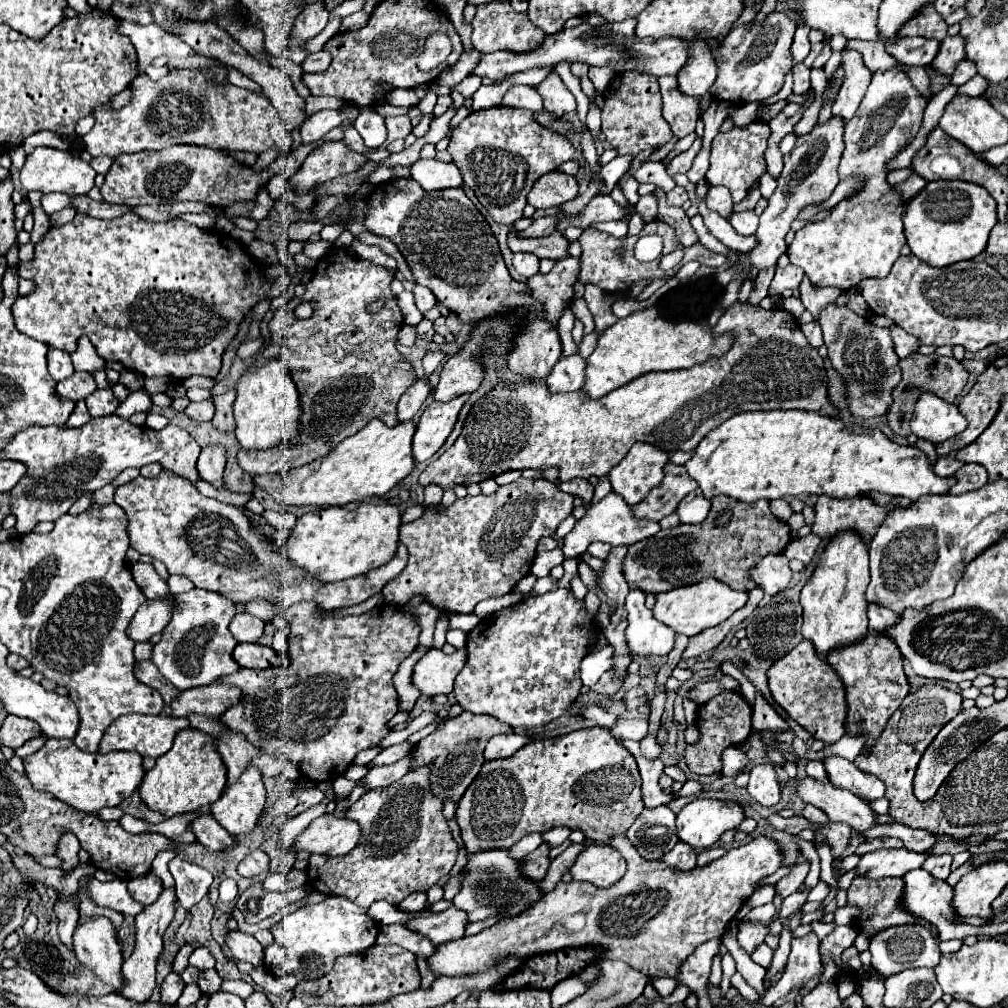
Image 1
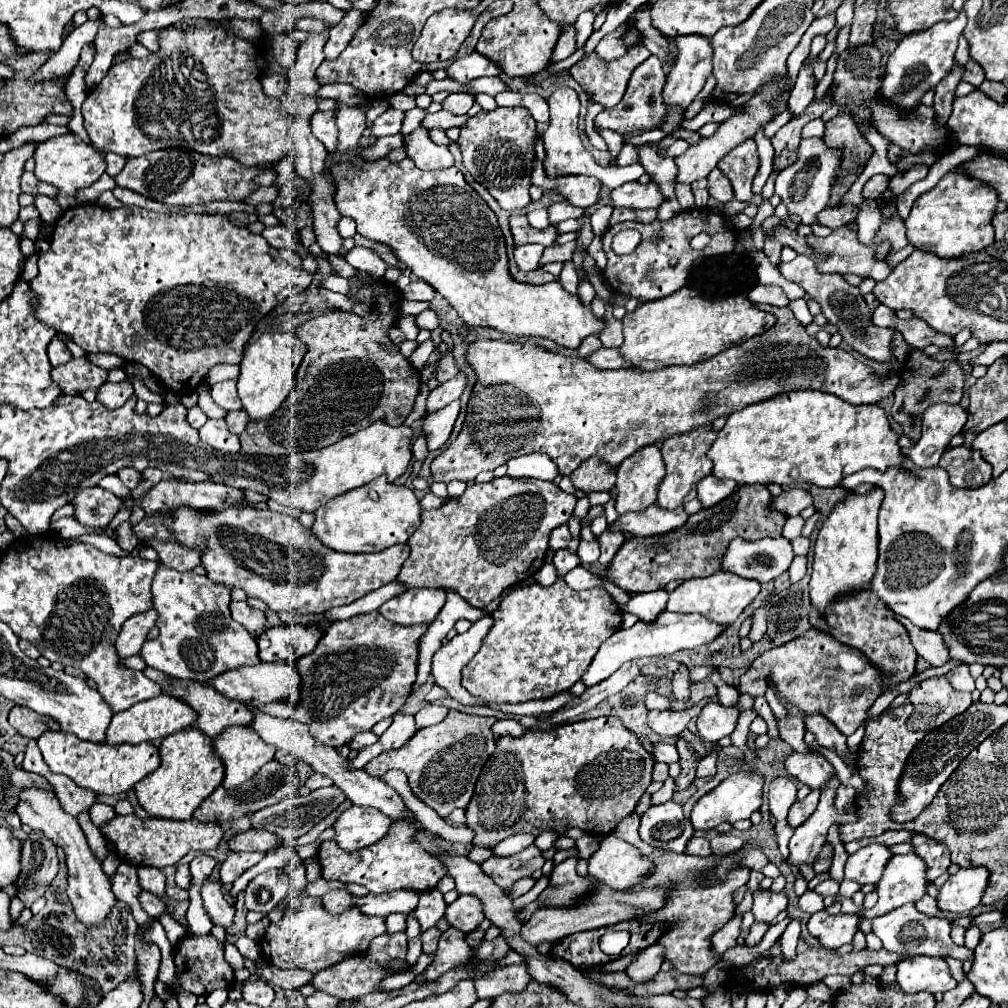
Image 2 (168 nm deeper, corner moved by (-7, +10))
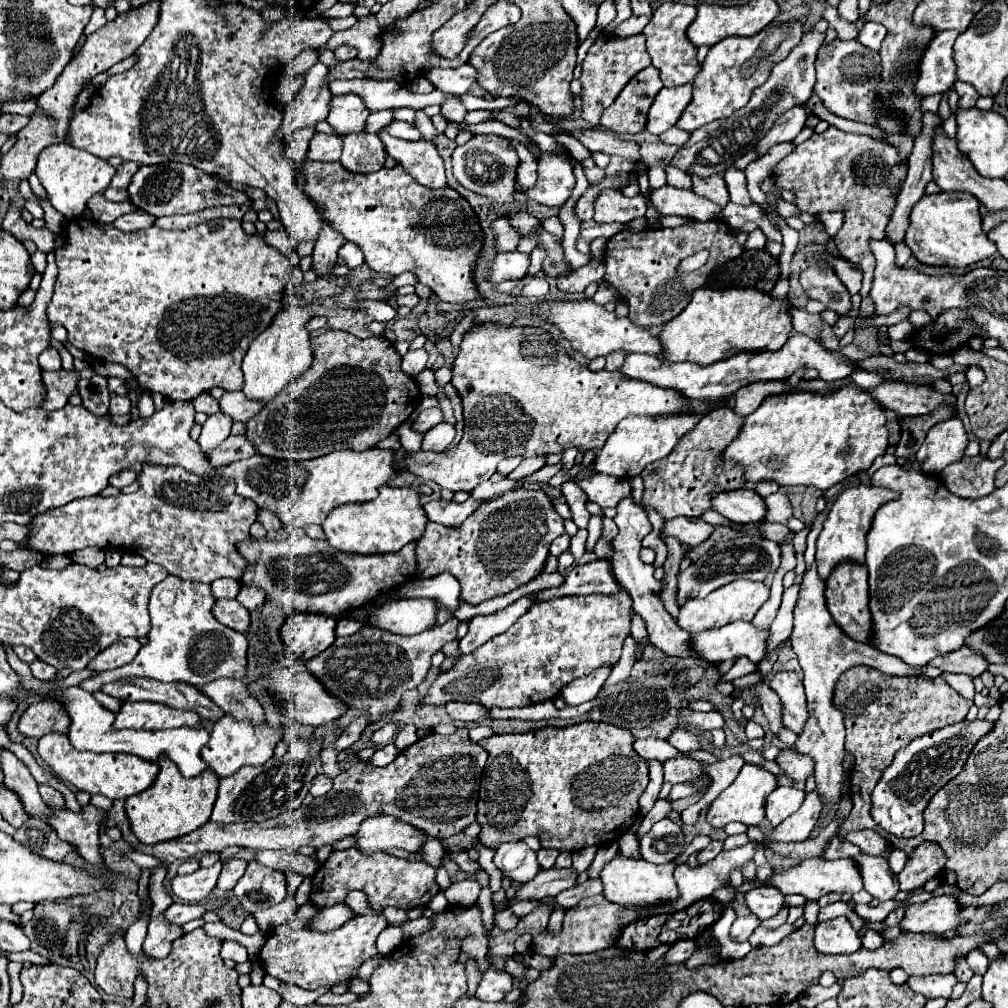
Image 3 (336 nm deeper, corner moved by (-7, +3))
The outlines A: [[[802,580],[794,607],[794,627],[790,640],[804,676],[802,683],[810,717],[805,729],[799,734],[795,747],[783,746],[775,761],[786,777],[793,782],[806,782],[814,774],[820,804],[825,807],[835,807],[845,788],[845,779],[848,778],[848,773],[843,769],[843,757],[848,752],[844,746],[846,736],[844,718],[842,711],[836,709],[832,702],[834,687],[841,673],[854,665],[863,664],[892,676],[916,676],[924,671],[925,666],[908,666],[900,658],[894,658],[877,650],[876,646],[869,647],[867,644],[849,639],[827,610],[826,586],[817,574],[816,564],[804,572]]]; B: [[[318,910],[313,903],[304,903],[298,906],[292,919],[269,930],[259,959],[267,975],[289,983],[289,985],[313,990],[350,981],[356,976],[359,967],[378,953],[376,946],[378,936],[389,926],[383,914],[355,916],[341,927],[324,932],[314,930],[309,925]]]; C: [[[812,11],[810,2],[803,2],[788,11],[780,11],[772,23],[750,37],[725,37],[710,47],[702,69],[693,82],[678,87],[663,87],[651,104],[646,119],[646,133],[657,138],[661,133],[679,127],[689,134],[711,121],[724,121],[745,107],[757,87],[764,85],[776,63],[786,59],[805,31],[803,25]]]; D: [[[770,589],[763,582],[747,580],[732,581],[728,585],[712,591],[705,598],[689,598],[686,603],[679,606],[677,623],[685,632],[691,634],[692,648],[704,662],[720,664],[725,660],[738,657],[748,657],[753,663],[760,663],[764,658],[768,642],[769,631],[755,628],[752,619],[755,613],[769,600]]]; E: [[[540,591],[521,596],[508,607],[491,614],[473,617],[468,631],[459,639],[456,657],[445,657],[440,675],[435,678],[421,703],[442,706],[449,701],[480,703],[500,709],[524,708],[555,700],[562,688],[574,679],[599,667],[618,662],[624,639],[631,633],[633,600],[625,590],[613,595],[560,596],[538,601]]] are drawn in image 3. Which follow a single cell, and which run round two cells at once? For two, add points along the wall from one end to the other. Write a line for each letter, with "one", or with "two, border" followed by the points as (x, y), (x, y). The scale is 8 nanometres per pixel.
A: two, border (794, 747), (798, 752), (805, 753), (812, 759), (814, 773)
B: one
C: two, border (692, 82), (692, 98), (676, 121), (676, 126)
D: two, border (751, 622), (737, 619), (722, 626), (709, 627), (691, 634)
E: two, border (538, 601), (503, 632), (493, 636), (476, 649), (465, 654), (448, 670), (440, 672)

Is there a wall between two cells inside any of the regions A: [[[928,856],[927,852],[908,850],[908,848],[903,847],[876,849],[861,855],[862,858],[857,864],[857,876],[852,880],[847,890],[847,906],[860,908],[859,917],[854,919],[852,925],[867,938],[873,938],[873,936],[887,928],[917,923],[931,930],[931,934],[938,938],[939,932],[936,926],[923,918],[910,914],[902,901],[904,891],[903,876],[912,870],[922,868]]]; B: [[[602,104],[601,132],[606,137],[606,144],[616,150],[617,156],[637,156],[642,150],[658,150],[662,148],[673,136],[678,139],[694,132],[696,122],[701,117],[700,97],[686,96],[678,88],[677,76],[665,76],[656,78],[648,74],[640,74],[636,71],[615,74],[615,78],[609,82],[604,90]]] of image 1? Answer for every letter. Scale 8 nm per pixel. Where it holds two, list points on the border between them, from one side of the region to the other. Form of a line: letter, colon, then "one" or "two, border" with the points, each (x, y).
A: two, border (857, 875), (873, 878), (887, 876), (902, 877)
B: two, border (658, 78), (662, 114), (674, 135)

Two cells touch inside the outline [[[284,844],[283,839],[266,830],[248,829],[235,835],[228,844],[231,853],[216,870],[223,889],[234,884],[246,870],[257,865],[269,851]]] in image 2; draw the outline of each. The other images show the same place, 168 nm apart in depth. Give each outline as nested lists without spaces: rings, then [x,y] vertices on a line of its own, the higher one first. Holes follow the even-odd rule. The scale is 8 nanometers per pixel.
[[[248,829],[246,832],[235,835],[229,841],[228,848],[231,851],[261,852],[267,855],[269,851],[273,851],[284,844],[284,840],[272,832]]]
[[[231,851],[216,870],[223,889],[234,884],[239,876],[242,876],[252,866],[257,865],[265,856],[265,853],[261,852]]]

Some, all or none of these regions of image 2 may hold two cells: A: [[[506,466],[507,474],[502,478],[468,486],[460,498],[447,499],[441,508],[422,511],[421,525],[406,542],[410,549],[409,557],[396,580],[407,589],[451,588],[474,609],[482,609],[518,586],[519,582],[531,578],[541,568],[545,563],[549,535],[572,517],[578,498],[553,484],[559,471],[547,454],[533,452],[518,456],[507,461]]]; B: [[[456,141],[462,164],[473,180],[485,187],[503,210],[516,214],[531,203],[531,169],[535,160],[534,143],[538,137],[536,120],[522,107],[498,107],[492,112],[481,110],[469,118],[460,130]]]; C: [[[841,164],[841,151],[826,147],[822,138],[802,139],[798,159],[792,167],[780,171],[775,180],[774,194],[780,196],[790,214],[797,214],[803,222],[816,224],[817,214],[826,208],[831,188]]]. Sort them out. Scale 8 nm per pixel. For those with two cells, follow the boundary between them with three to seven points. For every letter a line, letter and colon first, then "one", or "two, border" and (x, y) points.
A: two, border (505, 475), (533, 477), (551, 481)
B: one
C: one

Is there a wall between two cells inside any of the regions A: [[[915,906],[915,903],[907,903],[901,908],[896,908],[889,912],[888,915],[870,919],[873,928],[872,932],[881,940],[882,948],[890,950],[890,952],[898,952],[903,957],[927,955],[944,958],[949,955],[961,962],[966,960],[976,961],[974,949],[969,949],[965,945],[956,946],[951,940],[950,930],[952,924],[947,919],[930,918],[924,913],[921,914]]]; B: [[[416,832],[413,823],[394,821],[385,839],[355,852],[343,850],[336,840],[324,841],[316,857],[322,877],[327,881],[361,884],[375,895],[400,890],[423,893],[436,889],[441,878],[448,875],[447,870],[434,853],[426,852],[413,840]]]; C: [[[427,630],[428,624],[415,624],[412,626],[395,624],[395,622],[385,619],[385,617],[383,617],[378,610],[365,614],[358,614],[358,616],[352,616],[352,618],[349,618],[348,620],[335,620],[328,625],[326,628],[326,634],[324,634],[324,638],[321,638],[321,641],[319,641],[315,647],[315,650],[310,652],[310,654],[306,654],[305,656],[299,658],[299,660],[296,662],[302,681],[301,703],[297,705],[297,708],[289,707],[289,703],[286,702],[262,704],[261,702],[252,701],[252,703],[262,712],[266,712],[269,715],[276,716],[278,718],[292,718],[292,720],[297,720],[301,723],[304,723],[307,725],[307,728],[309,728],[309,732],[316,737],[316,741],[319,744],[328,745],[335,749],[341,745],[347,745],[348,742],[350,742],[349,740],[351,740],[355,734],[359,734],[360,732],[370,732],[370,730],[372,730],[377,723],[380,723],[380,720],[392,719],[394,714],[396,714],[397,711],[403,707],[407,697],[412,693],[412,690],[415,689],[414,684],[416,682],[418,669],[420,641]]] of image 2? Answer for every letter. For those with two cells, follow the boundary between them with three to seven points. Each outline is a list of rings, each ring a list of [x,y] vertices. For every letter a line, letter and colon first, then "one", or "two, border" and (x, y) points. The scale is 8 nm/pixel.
A: one
B: one
C: one

